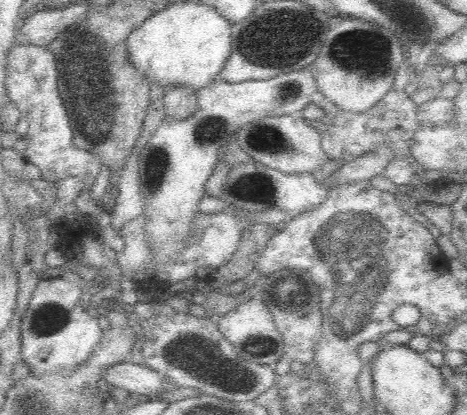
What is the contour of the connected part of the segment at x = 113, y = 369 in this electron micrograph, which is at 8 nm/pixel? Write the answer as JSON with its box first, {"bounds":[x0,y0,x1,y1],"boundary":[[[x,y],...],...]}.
{"bounds":[102,362,172,398],"boundary":[[[122,362],[116,366],[110,366],[104,374],[102,384],[110,384],[112,388],[122,388],[126,392],[130,392],[130,396],[148,396],[148,398],[156,398],[162,388],[172,388],[172,384],[168,384],[162,376],[158,376],[156,370],[148,368],[148,366],[136,366],[132,362]]]}

